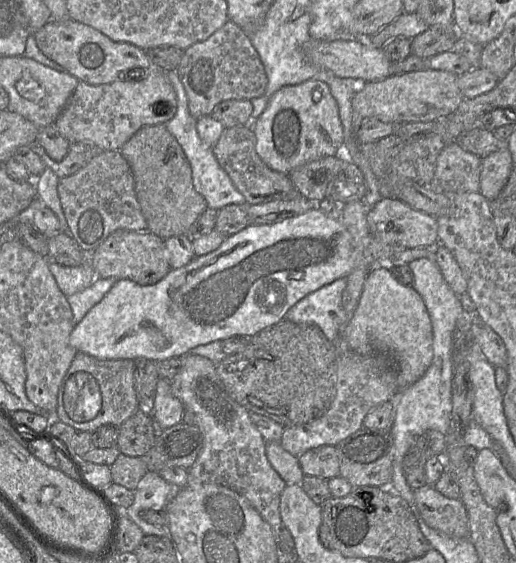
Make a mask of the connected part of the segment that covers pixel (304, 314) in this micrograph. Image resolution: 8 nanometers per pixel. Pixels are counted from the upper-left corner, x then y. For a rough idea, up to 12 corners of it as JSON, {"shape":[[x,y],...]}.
{"shape":[[346,278],[317,289],[285,319],[314,324],[336,344],[348,322]]}

